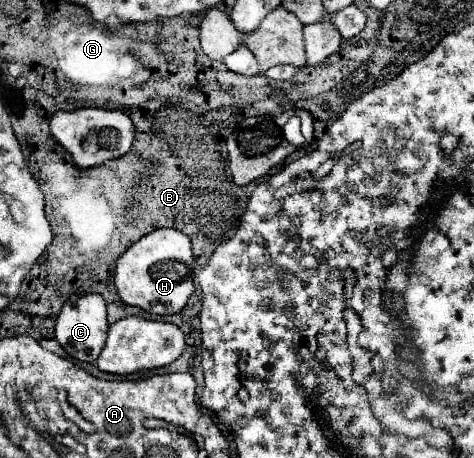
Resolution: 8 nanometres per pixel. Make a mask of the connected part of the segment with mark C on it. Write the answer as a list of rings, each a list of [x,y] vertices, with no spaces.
[[[74,294],[64,302],[56,320],[56,340],[72,358],[82,362],[96,362],[106,344],[106,336],[106,302],[100,294]]]

